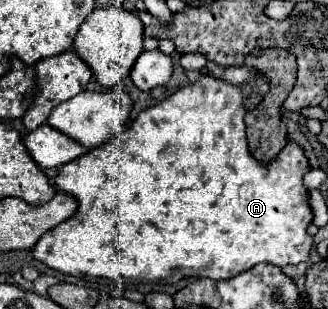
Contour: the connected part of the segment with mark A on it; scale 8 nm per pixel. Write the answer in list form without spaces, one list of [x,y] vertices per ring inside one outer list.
[[[204,75],[194,87],[188,85],[184,89],[178,89],[168,99],[160,101],[158,105],[140,111],[140,115],[130,123],[130,127],[124,131],[124,135],[116,141],[110,141],[102,147],[92,149],[90,153],[62,165],[58,177],[54,179],[56,189],[72,195],[78,201],[78,211],[68,221],[60,223],[58,227],[50,229],[46,235],[36,241],[32,247],[32,257],[44,265],[48,265],[54,271],[60,271],[64,275],[74,277],[86,277],[93,282],[112,284],[118,289],[127,289],[127,282],[140,283],[178,283],[186,279],[188,275],[196,277],[210,277],[210,279],[230,279],[238,273],[258,265],[258,263],[272,263],[272,265],[298,265],[308,259],[312,237],[306,235],[306,227],[312,221],[312,209],[308,205],[308,189],[302,183],[302,175],[310,171],[308,159],[304,157],[304,151],[300,145],[288,141],[278,161],[270,165],[260,165],[250,153],[244,133],[244,107],[242,107],[242,87],[234,87],[226,81],[214,79],[212,75]]]

